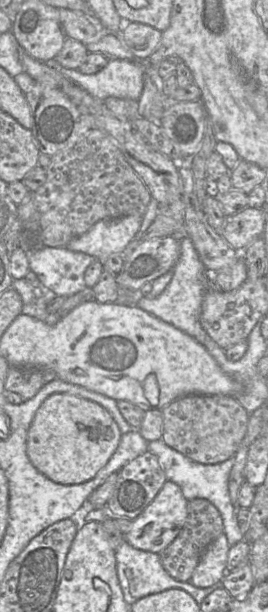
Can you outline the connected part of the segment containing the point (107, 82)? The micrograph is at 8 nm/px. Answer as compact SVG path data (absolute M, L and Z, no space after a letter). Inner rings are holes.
M56 58L44 63L59 70L64 76L71 79L92 96L102 101L108 97L138 101L143 91L146 69L140 60L129 61L123 59L109 59L107 65L102 70L95 74L88 75L81 73L78 69L67 69L62 67L57 62Z

